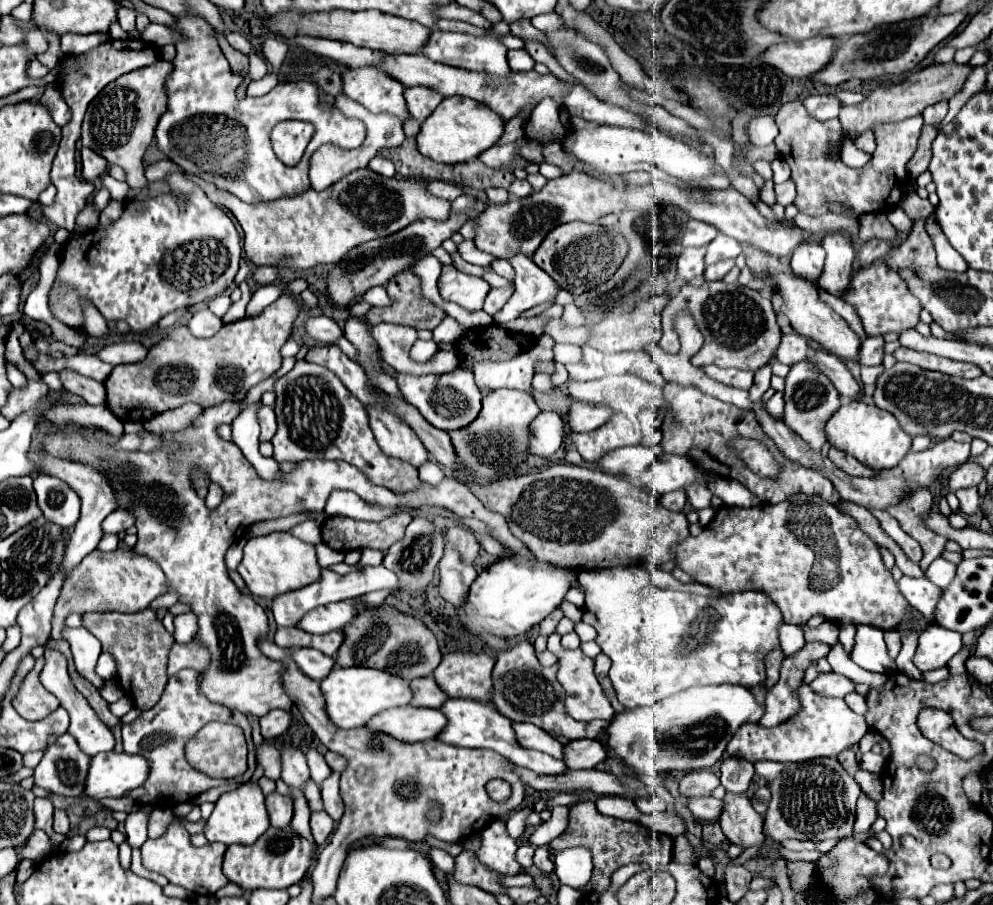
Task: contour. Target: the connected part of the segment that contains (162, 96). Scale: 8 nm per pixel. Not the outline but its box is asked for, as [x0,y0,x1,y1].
[82,60,172,188]

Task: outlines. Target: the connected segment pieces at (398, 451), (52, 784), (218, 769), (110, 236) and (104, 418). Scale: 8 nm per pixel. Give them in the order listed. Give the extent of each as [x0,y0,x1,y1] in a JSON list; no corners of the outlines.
[[368,406,430,468],[34,734,90,798],[186,722,248,778],[50,170,242,332],[44,404,122,436]]

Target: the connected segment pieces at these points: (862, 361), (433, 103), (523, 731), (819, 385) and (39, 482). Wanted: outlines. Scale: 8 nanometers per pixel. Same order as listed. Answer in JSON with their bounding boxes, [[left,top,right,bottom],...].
[[858,336,884,366],[404,86,444,122],[514,722,562,760],[784,362,840,450],[34,474,80,528]]

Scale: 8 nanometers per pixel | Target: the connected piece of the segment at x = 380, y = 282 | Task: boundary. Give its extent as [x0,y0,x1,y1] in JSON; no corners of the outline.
[324,214,466,308]

